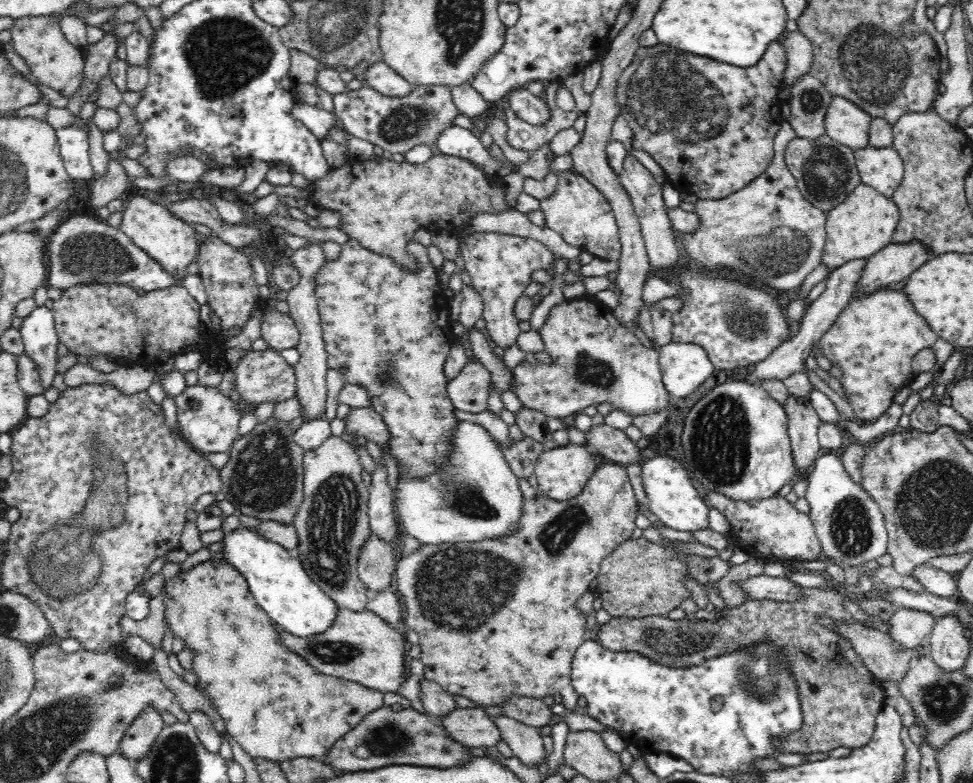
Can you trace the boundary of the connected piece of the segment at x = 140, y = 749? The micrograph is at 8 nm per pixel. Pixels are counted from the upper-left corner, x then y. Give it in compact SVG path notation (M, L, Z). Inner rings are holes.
M148 706L124 733L123 739L119 742L120 753L134 762L144 758L164 728L161 714Z

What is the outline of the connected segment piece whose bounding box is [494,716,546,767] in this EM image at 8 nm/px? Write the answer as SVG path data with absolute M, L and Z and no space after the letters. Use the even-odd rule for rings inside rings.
M506 716L494 718L494 723L500 729L502 740L512 749L514 757L528 766L538 767L542 764L546 758L546 748L539 729Z

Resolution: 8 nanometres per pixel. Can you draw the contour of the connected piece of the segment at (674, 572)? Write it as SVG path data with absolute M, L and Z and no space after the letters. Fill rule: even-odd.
M632 537L619 544L600 564L595 594L600 598L602 608L612 617L644 618L646 616L667 616L671 610L681 606L692 593L686 587L686 576L690 574L688 565L682 561L686 554L674 547L656 544L646 539Z

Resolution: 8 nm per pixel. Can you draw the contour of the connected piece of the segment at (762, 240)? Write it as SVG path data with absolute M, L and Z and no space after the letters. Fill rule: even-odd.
M782 122L775 136L775 154L767 172L724 199L698 199L694 203L700 230L696 233L675 232L687 262L704 271L714 272L720 266L740 270L752 280L761 280L778 290L798 289L806 276L822 264L827 214L802 196L785 164L784 148L796 137L792 125Z

